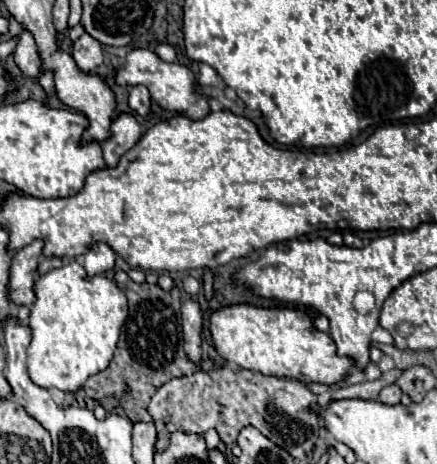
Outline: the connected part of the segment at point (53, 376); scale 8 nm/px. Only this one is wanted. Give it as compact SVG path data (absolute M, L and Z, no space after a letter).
M67 262L39 276L35 294L37 300L29 316L33 332L33 340L27 348L29 376L41 388L53 386L75 392L89 376L109 366L127 318L127 298L105 274L87 278L87 272L77 262Z

